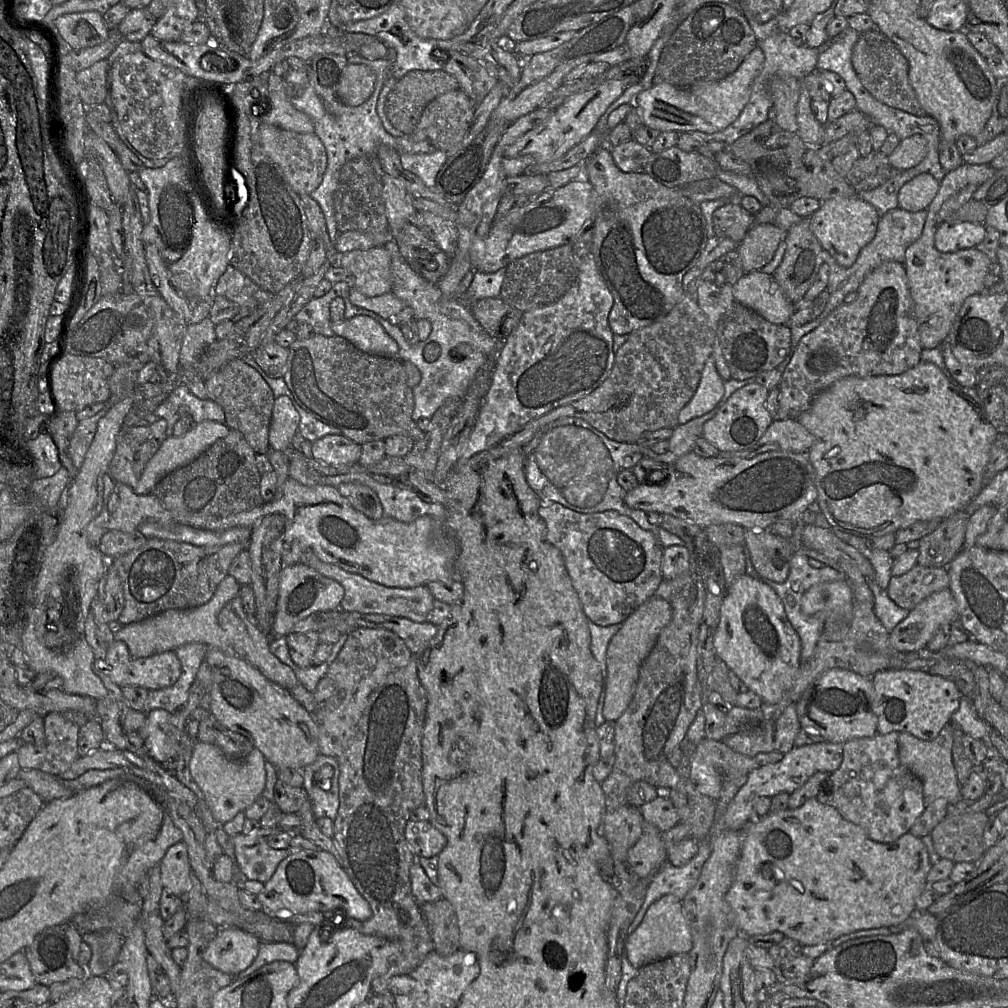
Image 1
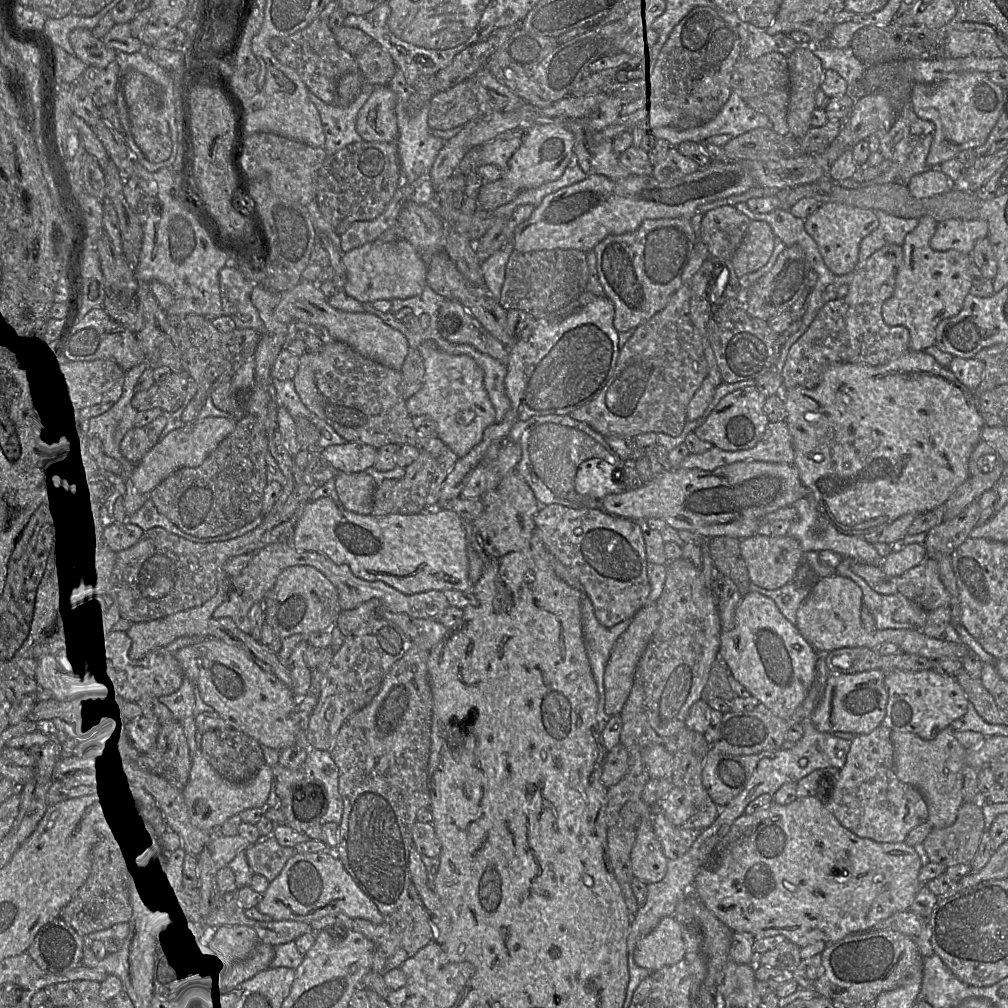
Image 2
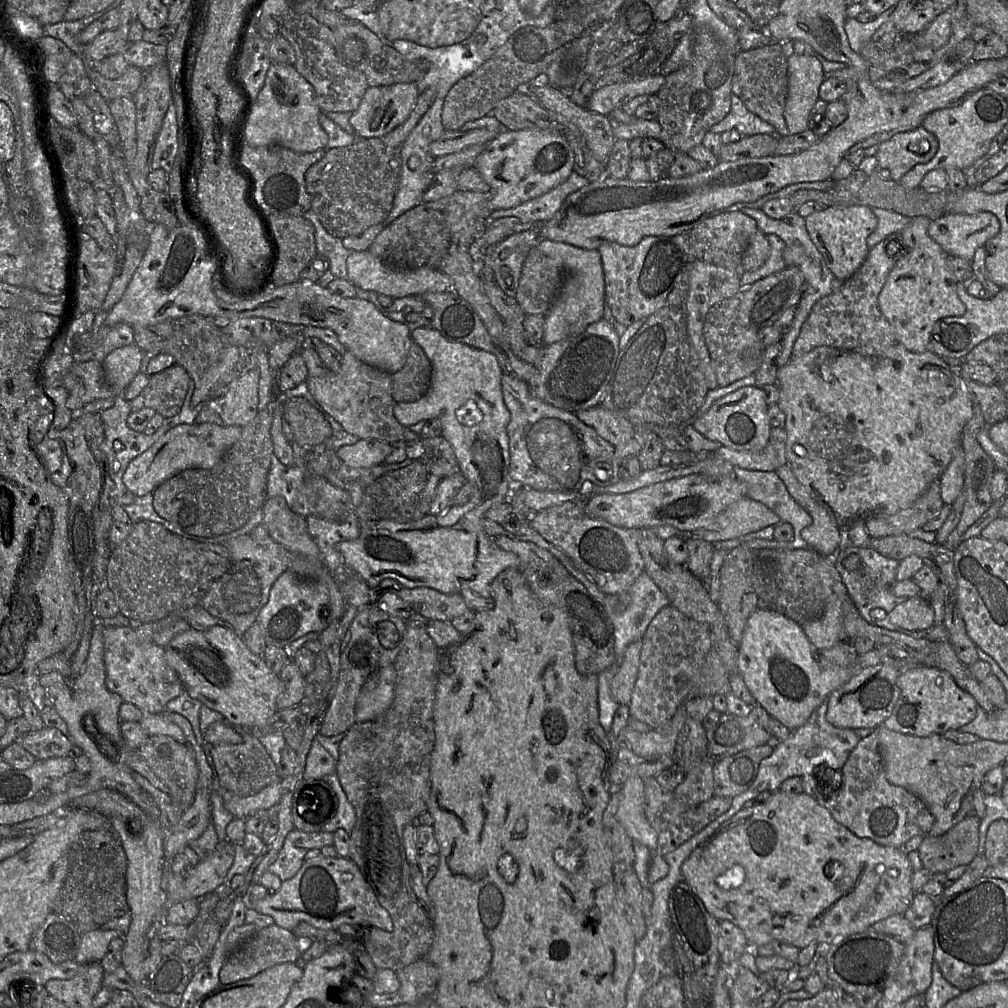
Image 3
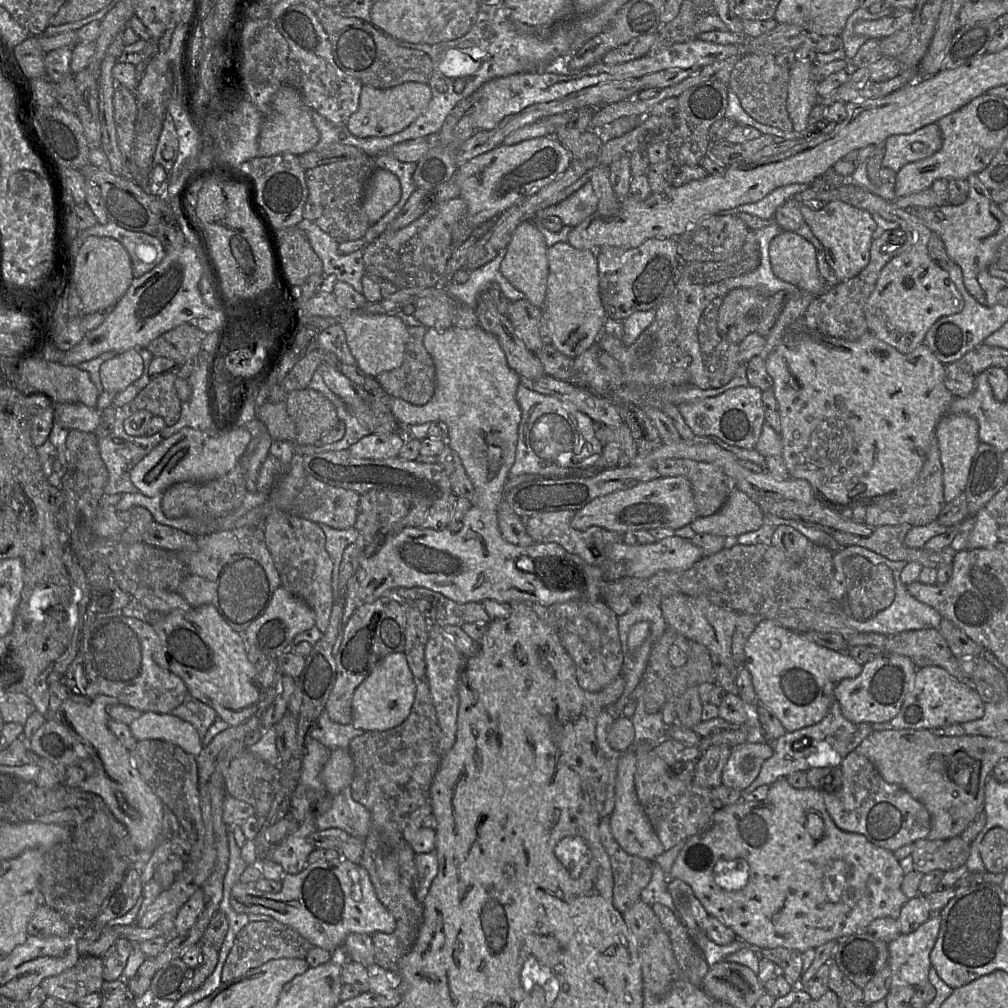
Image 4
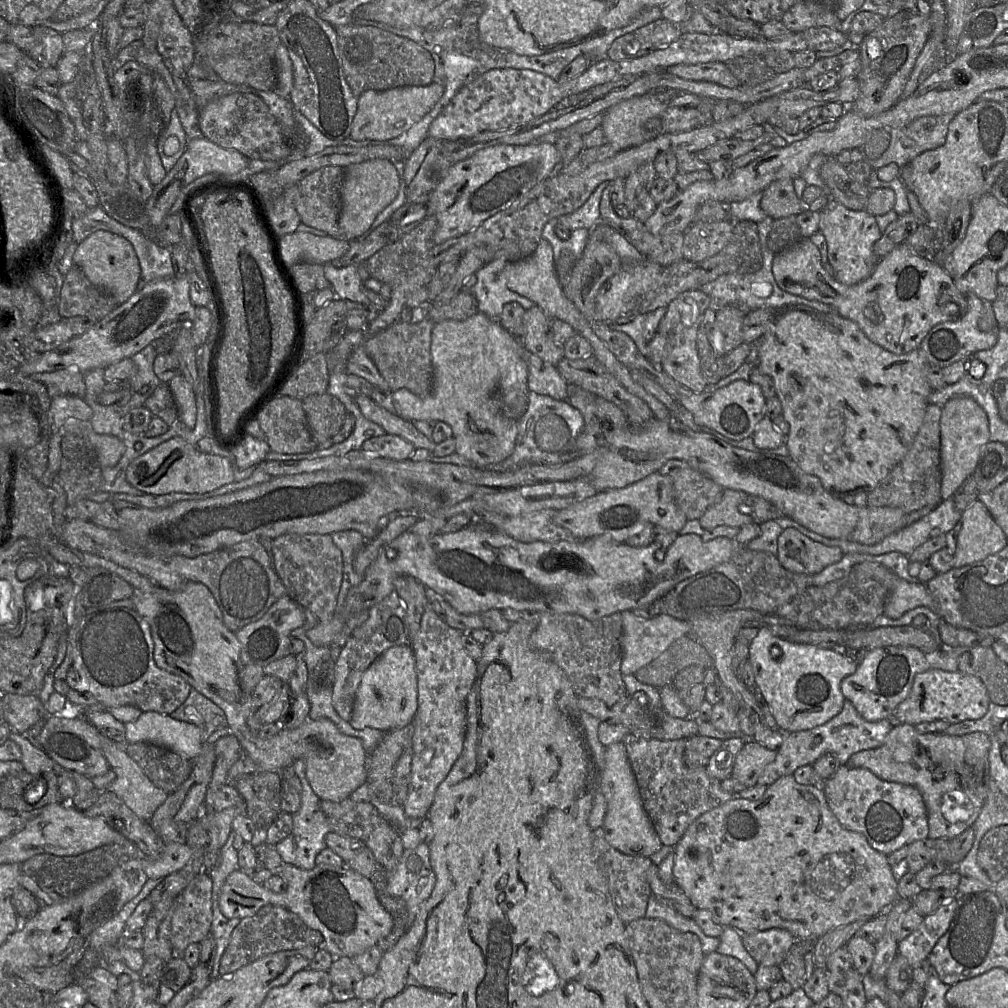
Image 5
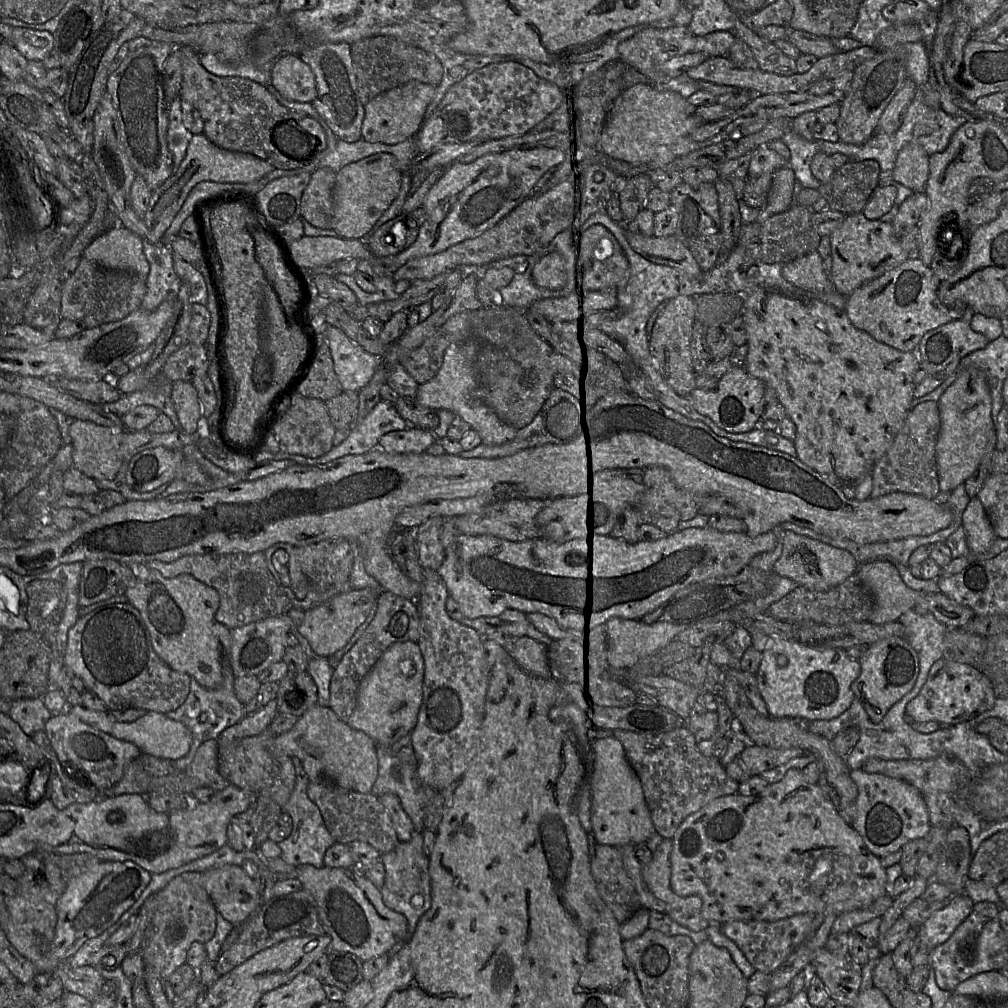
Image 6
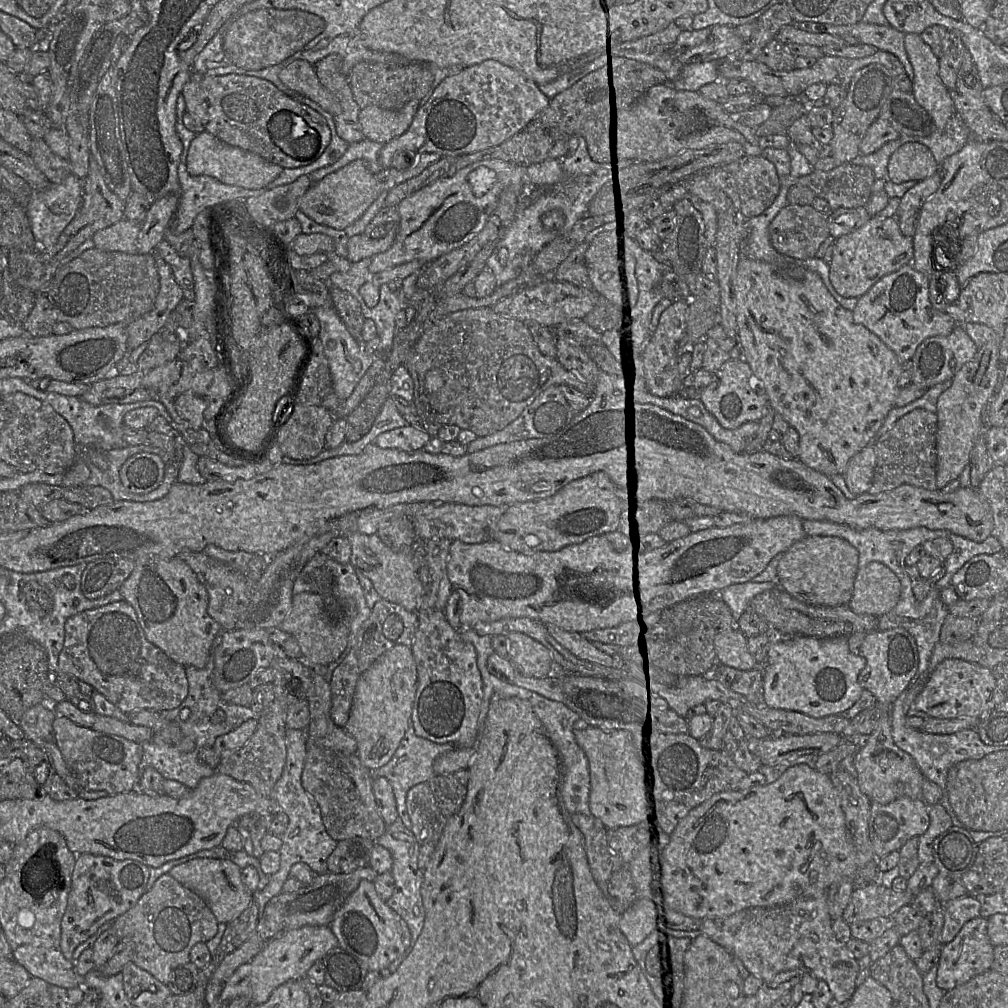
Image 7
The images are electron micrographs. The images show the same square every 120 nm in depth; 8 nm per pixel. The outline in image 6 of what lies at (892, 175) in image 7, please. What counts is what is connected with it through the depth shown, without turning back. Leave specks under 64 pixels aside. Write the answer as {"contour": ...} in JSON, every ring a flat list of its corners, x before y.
{"contour":[[906,144,897,154,892,179,917,193,924,192,928,177,929,155,919,144]]}

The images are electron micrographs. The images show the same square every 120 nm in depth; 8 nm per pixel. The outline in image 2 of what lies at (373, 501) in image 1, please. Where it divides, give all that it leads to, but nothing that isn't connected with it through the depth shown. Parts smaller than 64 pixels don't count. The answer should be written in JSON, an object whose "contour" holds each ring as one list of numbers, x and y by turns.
{"contour":[[365,471,338,472,335,476,336,492,342,507,361,515,372,514,375,480]]}

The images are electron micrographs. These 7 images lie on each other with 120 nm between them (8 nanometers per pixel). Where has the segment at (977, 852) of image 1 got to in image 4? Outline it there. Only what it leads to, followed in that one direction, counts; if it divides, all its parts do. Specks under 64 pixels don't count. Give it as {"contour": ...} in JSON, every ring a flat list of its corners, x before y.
{"contour":[[955,836,941,840,917,840,910,856,914,870,926,874,933,870,956,870,966,864,969,854,970,844,961,836]]}

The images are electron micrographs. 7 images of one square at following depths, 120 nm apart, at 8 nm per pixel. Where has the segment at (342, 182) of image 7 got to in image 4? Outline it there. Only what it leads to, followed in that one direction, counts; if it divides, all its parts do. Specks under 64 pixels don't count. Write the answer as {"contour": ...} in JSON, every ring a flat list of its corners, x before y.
{"contour":[[375,169,367,180,363,208,371,224,380,220,401,197,398,177,385,169]]}

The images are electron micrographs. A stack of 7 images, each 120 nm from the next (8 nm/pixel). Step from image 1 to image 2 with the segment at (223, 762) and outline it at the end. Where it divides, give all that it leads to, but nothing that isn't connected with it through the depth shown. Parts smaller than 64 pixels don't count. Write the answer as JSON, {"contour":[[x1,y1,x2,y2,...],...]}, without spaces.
{"contour":[[199,748,193,756,189,781,182,792,192,824,201,830,211,832,221,828,228,819,247,809,265,807,272,785,273,773,269,765,264,764,251,780,233,783,213,768]]}

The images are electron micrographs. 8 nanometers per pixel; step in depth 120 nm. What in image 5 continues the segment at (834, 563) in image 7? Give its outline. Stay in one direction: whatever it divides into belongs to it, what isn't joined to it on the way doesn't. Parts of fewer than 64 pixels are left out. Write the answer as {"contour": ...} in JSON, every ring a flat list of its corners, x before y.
{"contour":[[794,528,783,529,777,543,779,563,793,573,816,575,844,555,839,547,814,541]]}

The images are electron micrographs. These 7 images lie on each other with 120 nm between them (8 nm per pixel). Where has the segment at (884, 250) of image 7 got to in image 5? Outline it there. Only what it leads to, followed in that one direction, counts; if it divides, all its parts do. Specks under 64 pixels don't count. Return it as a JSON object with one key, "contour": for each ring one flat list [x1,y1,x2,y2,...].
{"contour":[[835,201,820,214,819,232,827,242,828,262,833,268,833,278,845,286,854,286,867,279,880,261,873,246,883,233,879,230,875,216,866,210,850,210]]}

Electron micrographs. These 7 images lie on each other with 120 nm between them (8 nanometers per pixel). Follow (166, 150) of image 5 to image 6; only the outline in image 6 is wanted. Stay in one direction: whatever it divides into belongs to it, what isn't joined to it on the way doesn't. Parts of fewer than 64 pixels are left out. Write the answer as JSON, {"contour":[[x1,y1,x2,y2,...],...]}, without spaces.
{"contour":[[178,95,169,108,167,130,167,144,173,158,173,173,178,170,185,158,192,136,193,134,183,124,181,98]]}

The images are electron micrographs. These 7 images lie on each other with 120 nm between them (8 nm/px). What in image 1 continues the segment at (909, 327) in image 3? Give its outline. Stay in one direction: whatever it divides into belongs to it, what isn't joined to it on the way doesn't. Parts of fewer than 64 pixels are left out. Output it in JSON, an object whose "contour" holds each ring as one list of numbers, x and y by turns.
{"contour":[[965,163,946,173,940,182,938,193,926,209,928,214,921,236,906,249,904,267,914,301,914,315,918,322,920,343,923,349,941,347,945,343,964,300,986,289,984,278,996,263,976,248,951,253,938,251,934,245,935,232,940,224,938,223,938,212,943,203,958,191,971,184,980,186,994,173,995,169,989,164,969,165]]}

